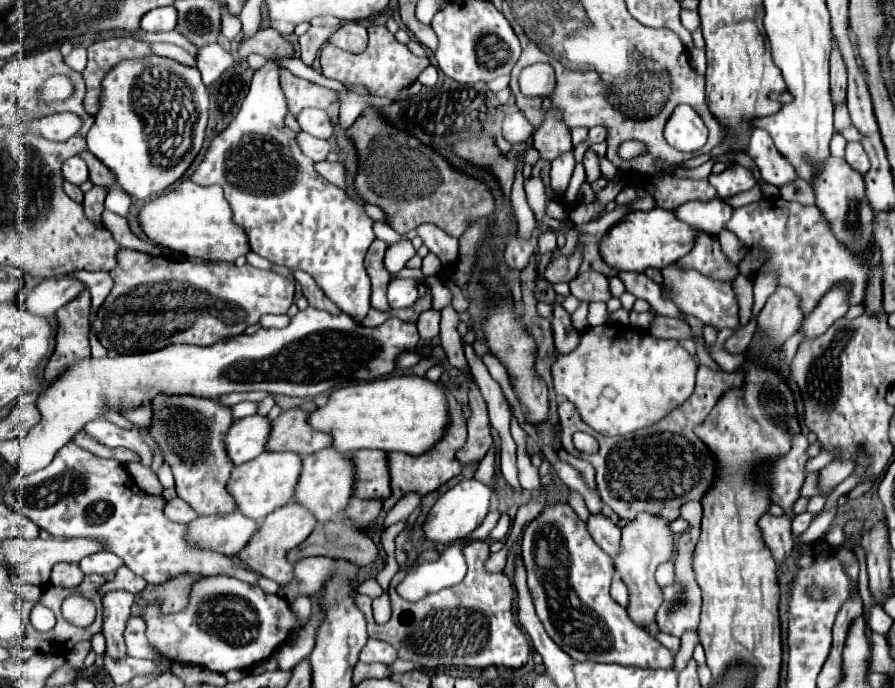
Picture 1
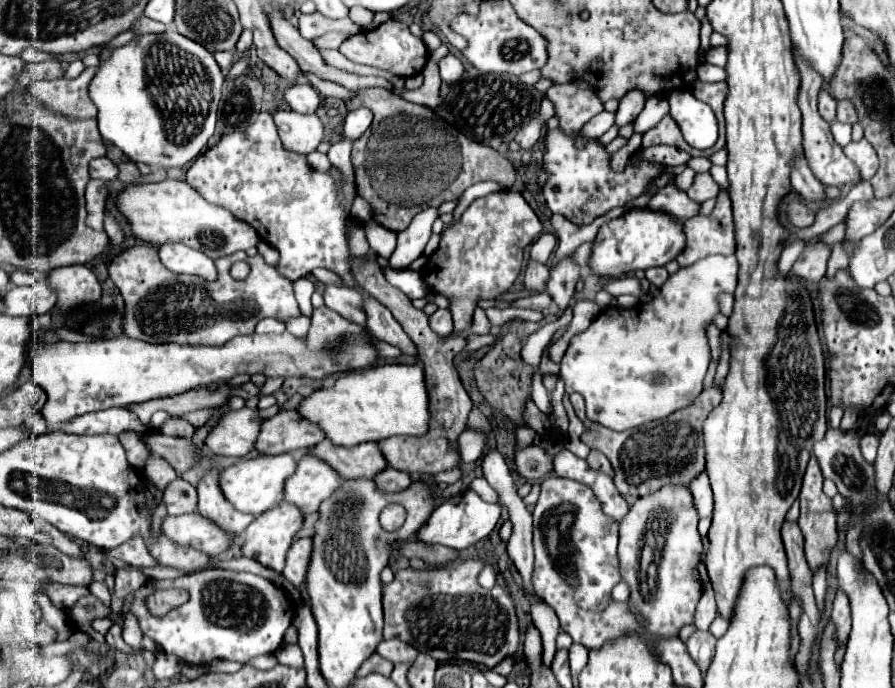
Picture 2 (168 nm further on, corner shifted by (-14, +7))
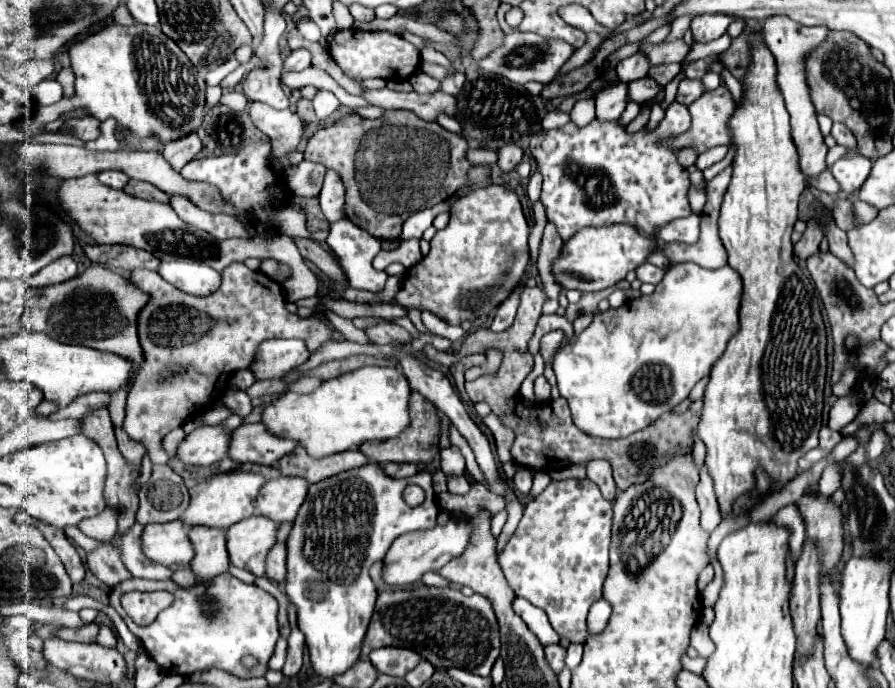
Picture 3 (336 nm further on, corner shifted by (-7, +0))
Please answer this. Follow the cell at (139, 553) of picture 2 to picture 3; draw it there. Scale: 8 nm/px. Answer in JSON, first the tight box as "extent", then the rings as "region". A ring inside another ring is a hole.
{"extent":[112,524,172,580],"region":[[[132,524],[128,530],[124,530],[122,534],[118,534],[112,540],[112,546],[120,552],[120,560],[124,562],[126,570],[136,576],[136,578],[152,578],[152,580],[168,580],[172,576],[172,570],[152,562],[150,558],[146,558],[146,554],[142,552],[142,534],[144,526],[142,524]]]}

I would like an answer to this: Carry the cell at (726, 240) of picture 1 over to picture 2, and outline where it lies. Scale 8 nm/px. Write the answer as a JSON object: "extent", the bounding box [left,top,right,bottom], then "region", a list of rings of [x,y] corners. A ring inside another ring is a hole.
{"extent":[561,255,737,431],"region":[[[711,255],[711,257],[705,257],[705,259],[699,259],[699,263],[693,263],[691,267],[681,267],[677,273],[669,275],[667,283],[663,283],[661,287],[661,293],[657,295],[657,299],[651,299],[651,303],[645,303],[645,305],[635,305],[631,309],[621,309],[621,307],[607,307],[599,313],[597,319],[593,319],[593,323],[583,331],[583,333],[577,333],[571,341],[569,341],[569,347],[561,359],[561,377],[565,381],[565,391],[567,393],[581,393],[583,399],[585,399],[585,407],[587,407],[587,417],[603,427],[609,427],[613,431],[627,431],[627,429],[633,429],[633,427],[639,427],[647,421],[655,421],[655,419],[663,419],[667,415],[671,415],[673,411],[681,409],[681,407],[687,407],[693,403],[693,399],[703,391],[703,379],[705,379],[705,373],[707,373],[707,367],[711,363],[711,349],[709,349],[709,341],[707,341],[707,325],[713,323],[715,315],[719,315],[719,301],[717,297],[721,293],[733,293],[737,287],[737,259],[735,255],[729,255],[729,257],[721,257],[721,255]]]}

